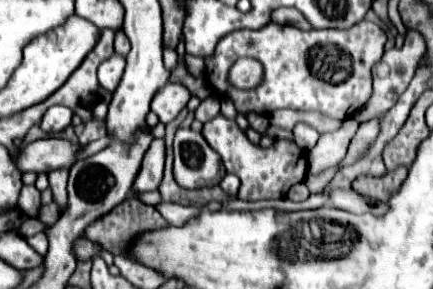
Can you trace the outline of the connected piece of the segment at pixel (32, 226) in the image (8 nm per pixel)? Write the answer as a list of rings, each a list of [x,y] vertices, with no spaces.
[[[27,218],[23,221],[19,227],[20,234],[23,237],[31,237],[39,232],[43,232],[47,228],[47,225],[42,223],[37,218]]]

